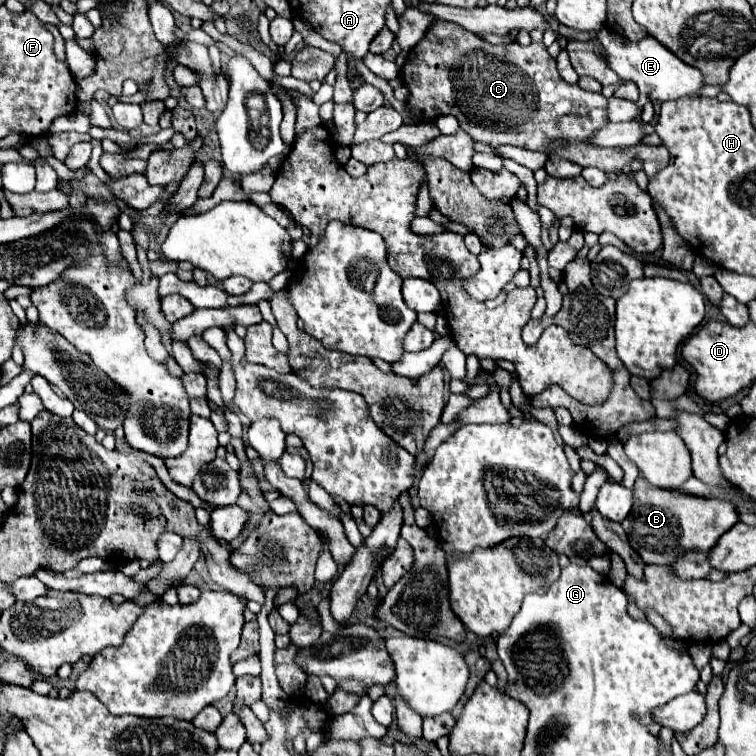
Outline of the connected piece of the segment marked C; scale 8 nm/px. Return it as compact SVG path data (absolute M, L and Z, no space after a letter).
M435 20L429 26L429 32L409 50L405 64L399 70L399 78L403 86L409 86L409 108L425 120L435 120L441 114L451 114L459 120L461 130L465 130L475 142L491 144L491 146L519 146L527 150L543 150L549 140L569 140L569 146L555 150L553 154L567 158L579 166L595 166L607 174L623 172L625 166L631 164L633 158L643 162L645 174L651 178L653 172L659 172L669 164L669 152L665 146L643 146L637 144L633 148L591 148L585 140L607 124L607 98L597 92L587 92L579 86L567 84L555 66L555 60L549 56L545 44L529 44L519 46L517 42L493 46L479 38L477 34L461 28L453 22Z

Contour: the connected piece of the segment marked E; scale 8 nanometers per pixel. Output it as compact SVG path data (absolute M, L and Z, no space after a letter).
M605 28L599 30L599 34L593 38L595 42L601 44L601 52L605 52L605 62L609 68L621 78L621 80L631 80L639 88L639 100L637 104L645 104L647 100L677 100L683 96L697 96L699 88L705 84L703 76L697 68L685 64L673 52L669 52L659 40L653 36L645 36L639 42L625 40L625 36L617 36L615 32L609 32Z

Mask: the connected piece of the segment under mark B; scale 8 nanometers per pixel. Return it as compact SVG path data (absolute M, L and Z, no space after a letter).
M639 476L633 486L633 512L629 512L621 526L627 532L629 544L639 552L645 564L671 564L687 550L709 552L717 538L733 524L737 524L737 510L733 504L661 490Z

